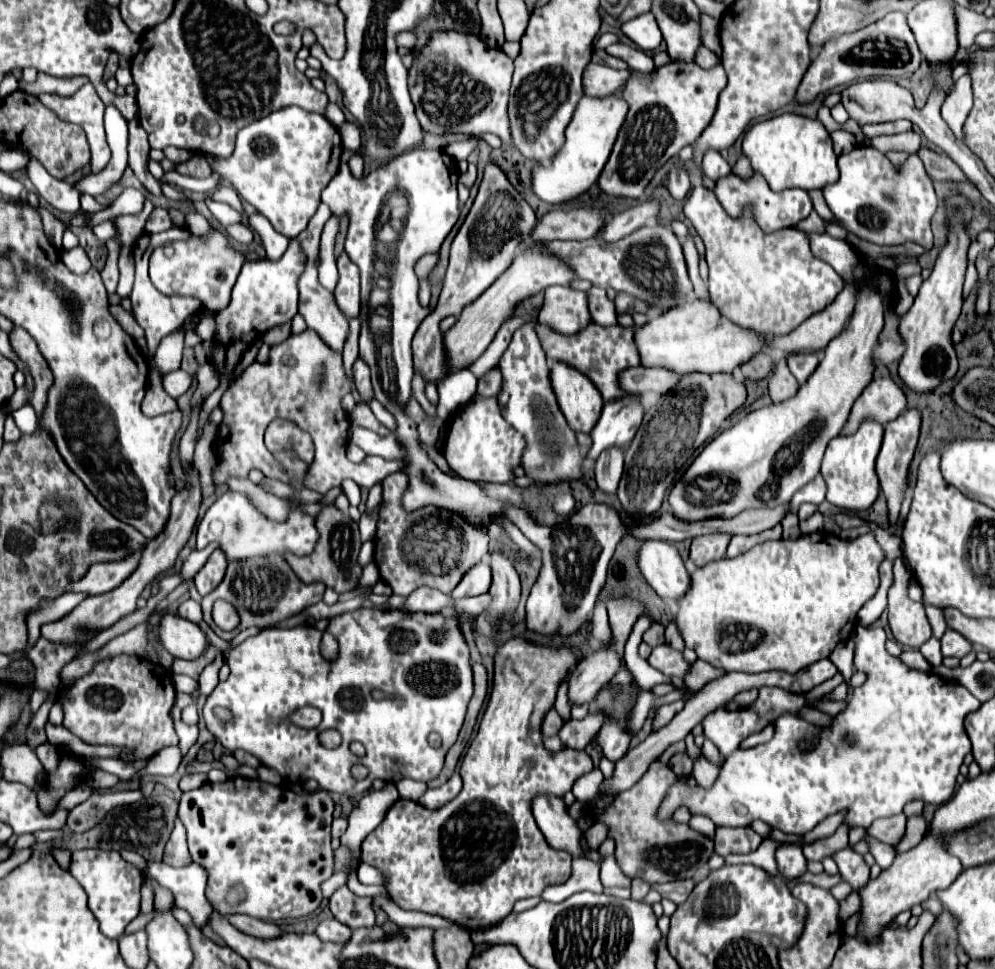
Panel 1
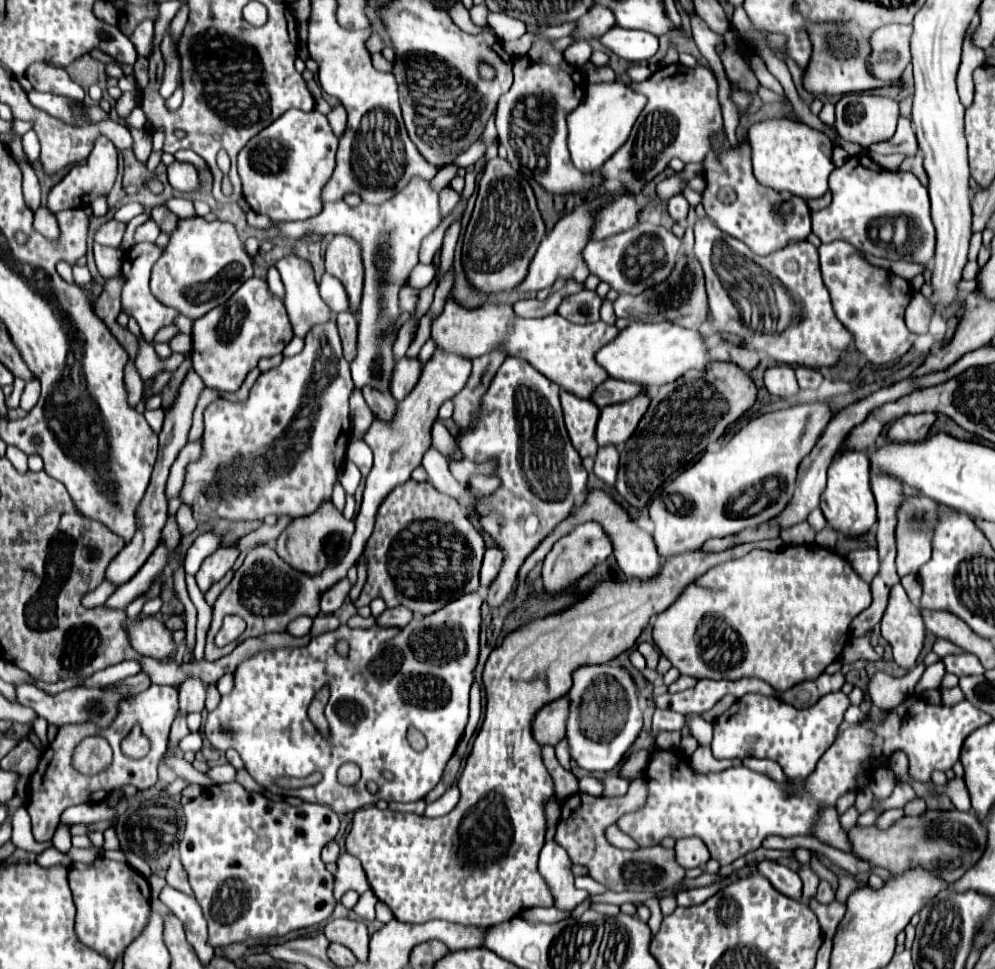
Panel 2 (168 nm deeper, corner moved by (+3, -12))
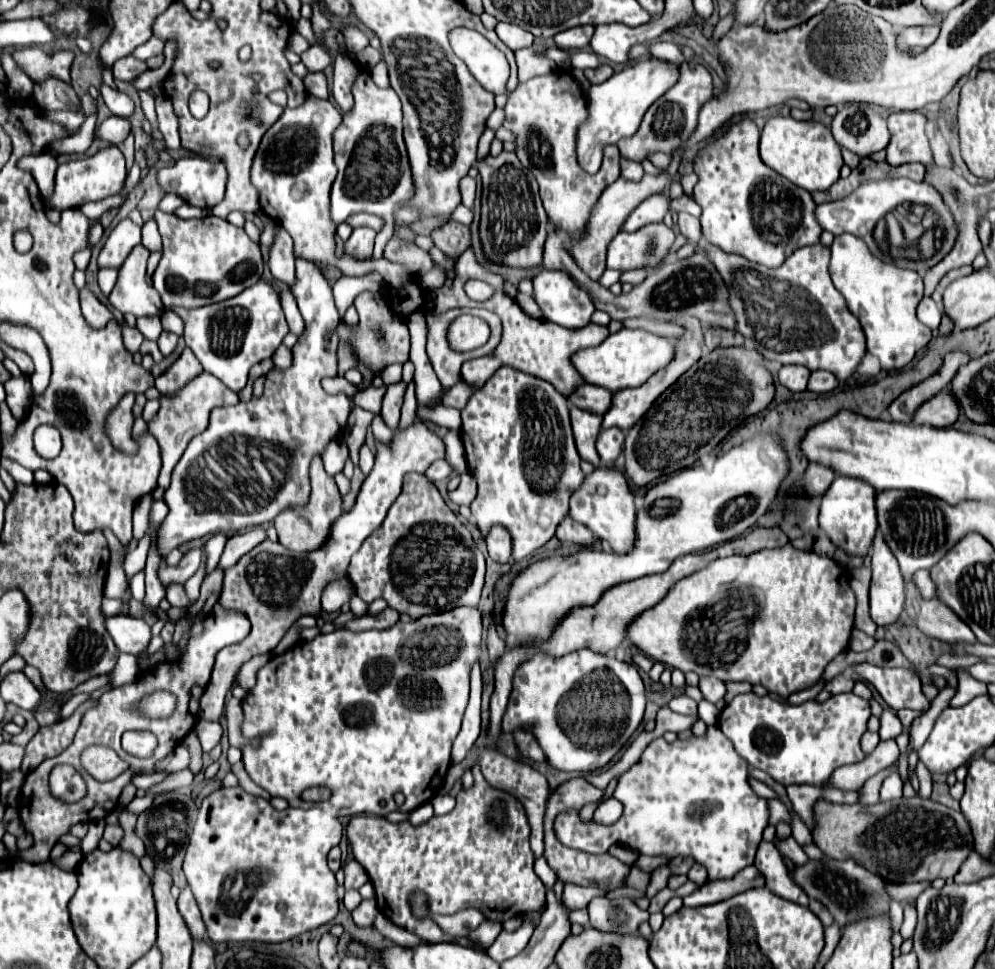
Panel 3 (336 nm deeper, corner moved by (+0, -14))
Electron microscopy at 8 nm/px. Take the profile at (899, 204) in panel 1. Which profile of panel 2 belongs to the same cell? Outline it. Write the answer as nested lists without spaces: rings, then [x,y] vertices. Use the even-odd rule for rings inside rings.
[[[866,154],[850,156],[844,166],[832,172],[830,192],[832,192],[832,204],[812,214],[812,232],[824,244],[830,244],[834,240],[844,240],[854,244],[854,248],[860,252],[868,252],[882,258],[896,256],[896,252],[880,252],[880,248],[872,244],[868,228],[874,220],[884,216],[908,216],[908,220],[918,224],[920,232],[924,232],[924,240],[920,240],[920,248],[906,252],[904,258],[924,266],[930,264],[934,256],[934,226],[930,220],[930,200],[928,200],[926,188],[920,184],[920,180],[912,172],[882,170]]]

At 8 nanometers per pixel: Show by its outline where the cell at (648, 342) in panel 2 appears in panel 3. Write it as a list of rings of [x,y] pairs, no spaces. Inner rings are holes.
[[[621,328],[619,332],[609,334],[603,340],[603,344],[575,352],[571,364],[585,378],[587,384],[595,384],[609,392],[617,392],[617,390],[641,386],[643,382],[647,382],[651,374],[655,374],[657,370],[669,364],[669,360],[673,358],[673,350],[675,350],[675,344],[671,338],[661,338],[647,330]]]

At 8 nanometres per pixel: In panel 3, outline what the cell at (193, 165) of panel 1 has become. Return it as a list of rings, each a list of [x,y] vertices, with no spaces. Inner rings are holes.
[[[187,156],[187,158],[179,158],[173,166],[159,168],[157,182],[165,192],[173,192],[173,194],[181,196],[187,204],[209,210],[223,200],[227,170],[225,170],[223,162],[211,162],[211,160],[201,158],[201,156]]]

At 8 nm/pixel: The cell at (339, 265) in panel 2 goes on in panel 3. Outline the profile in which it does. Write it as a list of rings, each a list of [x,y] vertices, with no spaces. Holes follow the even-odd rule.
[[[355,228],[351,238],[345,242],[345,254],[353,254],[355,258],[371,258],[375,234],[377,232],[373,228]]]

